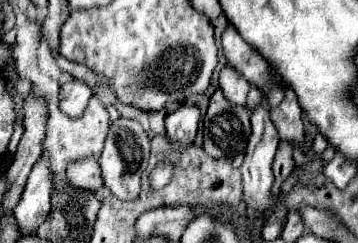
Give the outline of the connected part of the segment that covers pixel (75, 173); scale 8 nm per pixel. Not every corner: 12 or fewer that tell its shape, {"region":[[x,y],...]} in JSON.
{"region":[[94,157],[72,163],[66,171],[70,185],[84,189],[104,187]]}

